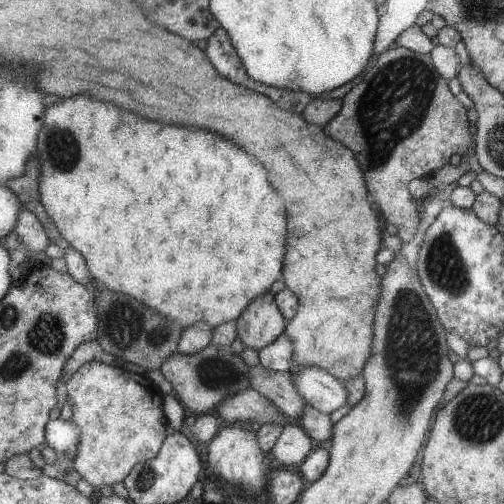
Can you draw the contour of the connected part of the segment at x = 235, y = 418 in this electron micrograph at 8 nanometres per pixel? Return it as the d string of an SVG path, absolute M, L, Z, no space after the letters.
M251 388L239 390L239 392L221 400L213 408L220 421L229 422L259 422L260 425L269 422L269 424L284 424L285 418L281 416L282 412L265 396L261 396L257 391Z

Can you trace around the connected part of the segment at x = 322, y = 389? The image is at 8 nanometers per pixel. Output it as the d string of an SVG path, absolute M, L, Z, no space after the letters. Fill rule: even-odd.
M303 366L297 372L290 372L291 380L299 396L308 406L321 414L329 414L345 404L348 390L344 383L326 370L317 366Z

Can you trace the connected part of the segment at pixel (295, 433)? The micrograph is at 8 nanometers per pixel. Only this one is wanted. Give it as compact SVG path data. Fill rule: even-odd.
M283 425L279 438L271 448L271 456L279 466L297 468L311 450L310 436L302 427Z

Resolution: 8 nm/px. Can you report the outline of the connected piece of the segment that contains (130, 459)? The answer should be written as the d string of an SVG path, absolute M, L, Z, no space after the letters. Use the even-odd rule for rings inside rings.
M89 361L81 365L76 373L66 383L68 404L72 407L73 415L71 419L81 428L81 444L79 450L77 450L77 458L73 461L73 468L76 469L81 477L85 479L94 490L101 488L101 486L113 486L115 483L125 482L125 479L129 476L129 473L140 462L149 460L156 456L160 452L160 446L163 444L165 438L165 415L164 410L161 410L161 394L159 394L159 388L153 383L145 374L134 374L123 368L117 366L111 366L98 361Z

